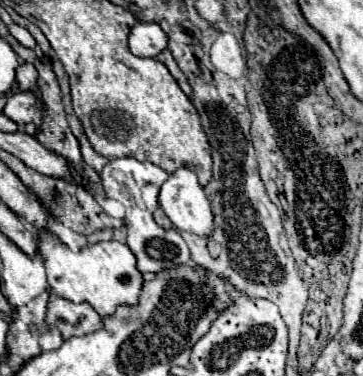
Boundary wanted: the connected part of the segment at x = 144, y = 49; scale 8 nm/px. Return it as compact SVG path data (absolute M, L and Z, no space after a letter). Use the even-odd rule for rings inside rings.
M137 23L129 33L129 51L137 57L157 57L167 49L167 35L157 23Z

